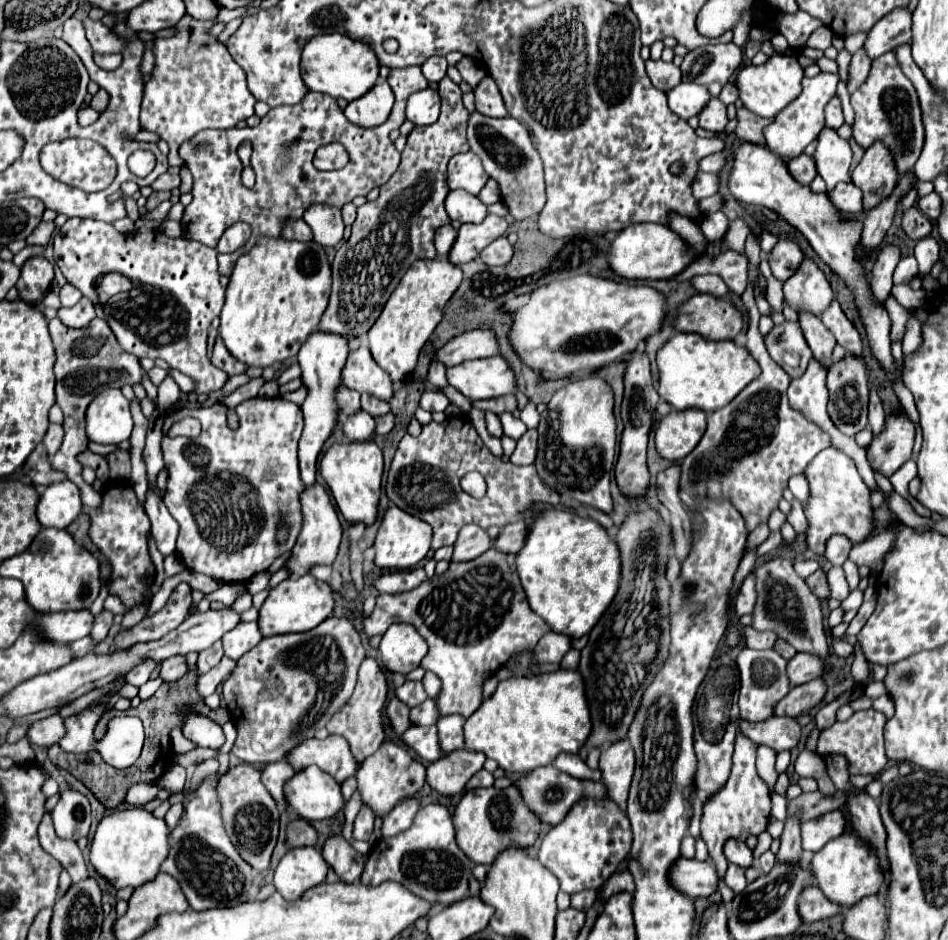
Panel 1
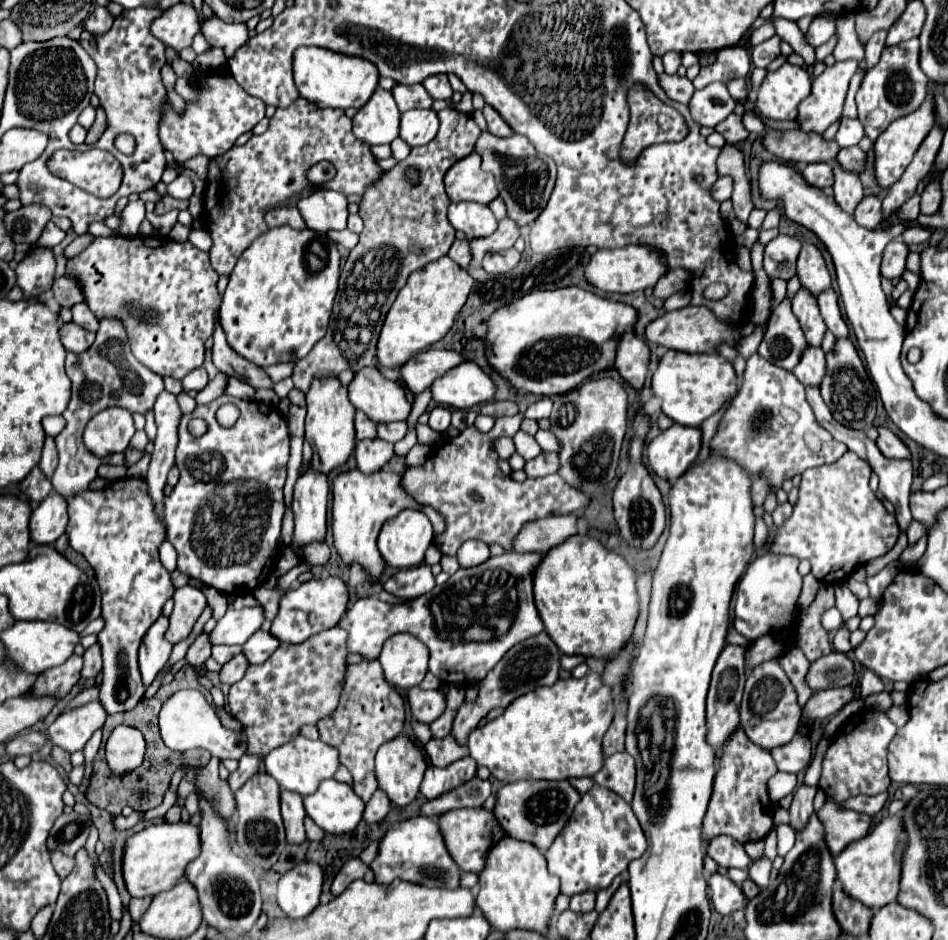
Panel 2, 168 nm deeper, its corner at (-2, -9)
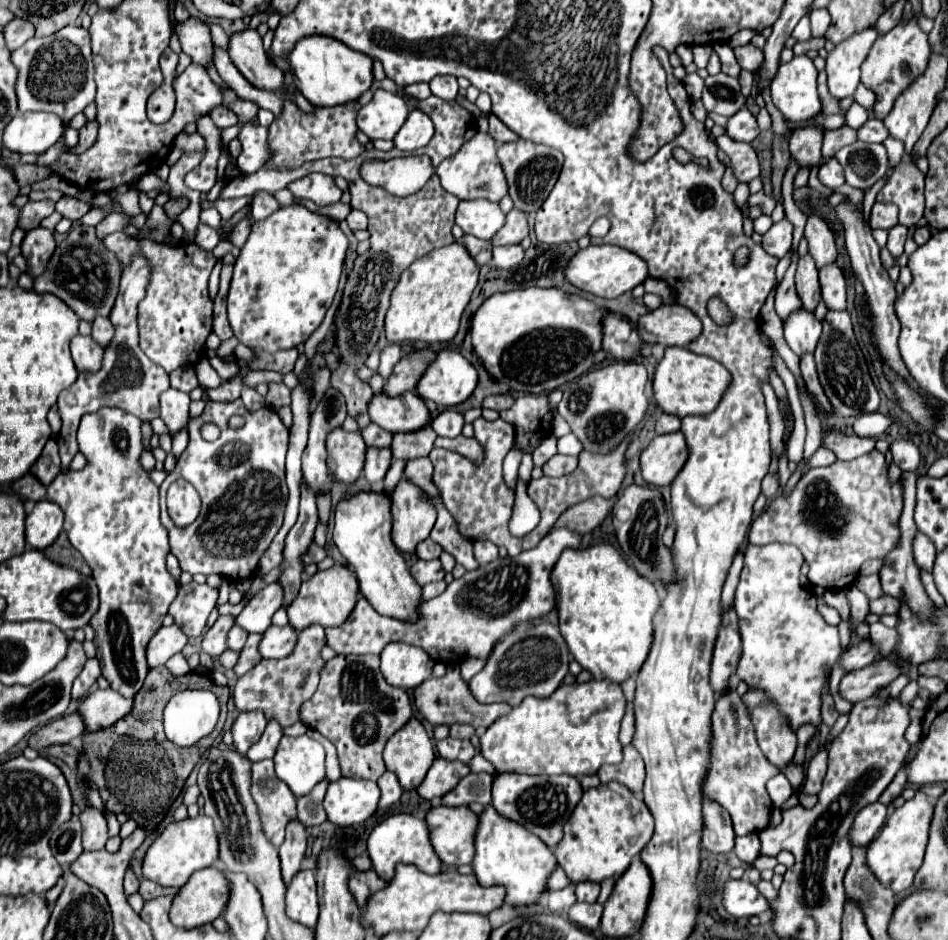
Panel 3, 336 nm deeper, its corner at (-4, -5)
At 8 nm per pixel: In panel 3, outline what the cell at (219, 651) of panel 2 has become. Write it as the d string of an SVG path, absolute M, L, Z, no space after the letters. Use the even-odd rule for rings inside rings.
M233 625L233 627L231 627L231 631L229 631L229 639L227 639L229 649L241 651L241 649L243 649L243 645L245 645L247 635L249 635L249 633L247 633L245 629L239 629L239 625Z

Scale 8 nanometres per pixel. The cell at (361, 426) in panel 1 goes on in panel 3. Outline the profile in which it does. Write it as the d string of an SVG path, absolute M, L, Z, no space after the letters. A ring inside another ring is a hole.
M367 449L367 459L365 459L365 477L367 481L379 483L383 481L387 469L391 465L391 449Z

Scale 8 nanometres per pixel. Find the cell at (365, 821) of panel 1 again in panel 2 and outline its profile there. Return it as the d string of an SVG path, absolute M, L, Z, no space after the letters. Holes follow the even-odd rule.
M375 791L373 797L369 799L369 803L365 805L365 813L363 813L363 821L365 823L377 823L381 821L391 809L391 803L387 799L387 795L383 791Z

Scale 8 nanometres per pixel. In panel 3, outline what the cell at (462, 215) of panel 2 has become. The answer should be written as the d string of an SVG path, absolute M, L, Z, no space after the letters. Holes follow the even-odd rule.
M487 199L461 201L457 207L455 223L463 229L463 233L489 241L503 227L505 213L497 203Z

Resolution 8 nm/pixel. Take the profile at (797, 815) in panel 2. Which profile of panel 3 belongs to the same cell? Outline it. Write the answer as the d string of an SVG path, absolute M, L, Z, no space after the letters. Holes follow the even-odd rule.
M821 749L821 751L809 761L809 765L807 765L807 777L805 777L805 783L803 783L803 787L801 787L799 791L817 795L819 789L821 789L825 771L827 771L827 749Z

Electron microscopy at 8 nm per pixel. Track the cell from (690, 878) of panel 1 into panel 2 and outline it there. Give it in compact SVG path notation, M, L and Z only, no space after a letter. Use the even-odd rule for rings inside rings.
M713 873L709 877L709 897L711 897L713 907L721 915L731 915L733 911L745 907L747 903L741 887L721 873Z

